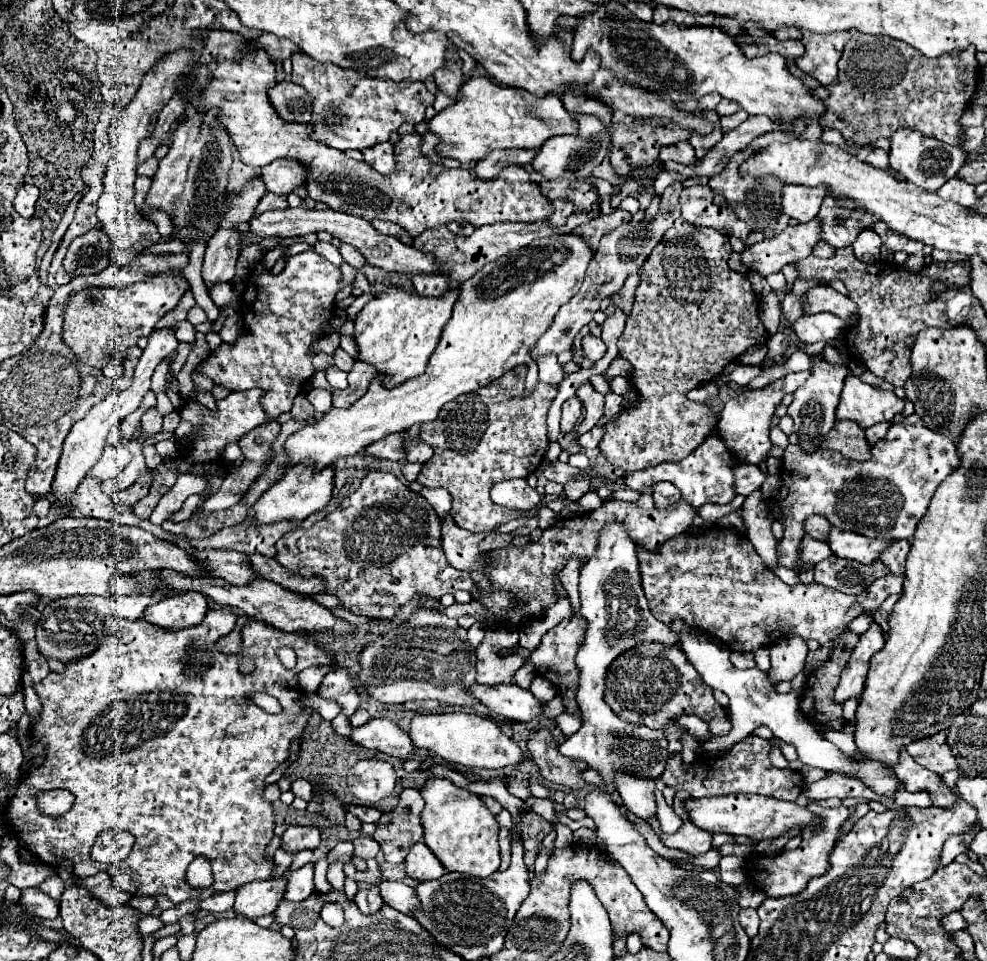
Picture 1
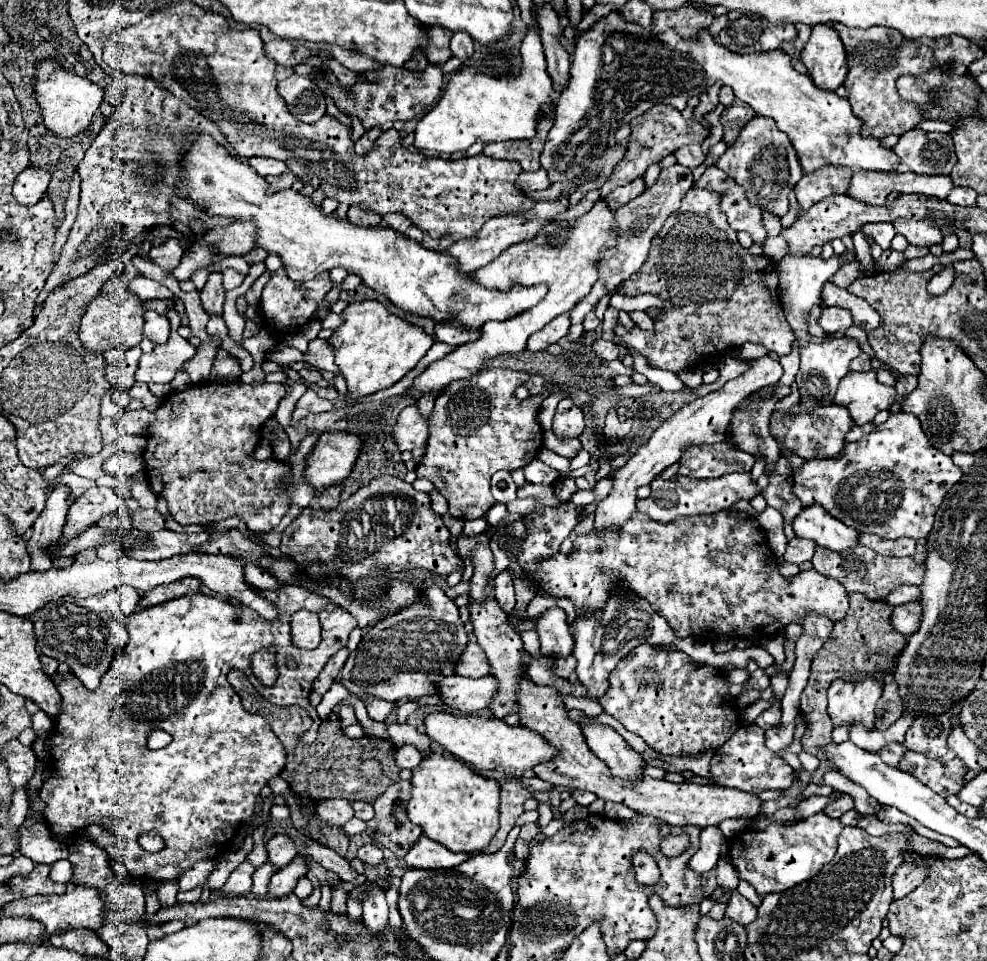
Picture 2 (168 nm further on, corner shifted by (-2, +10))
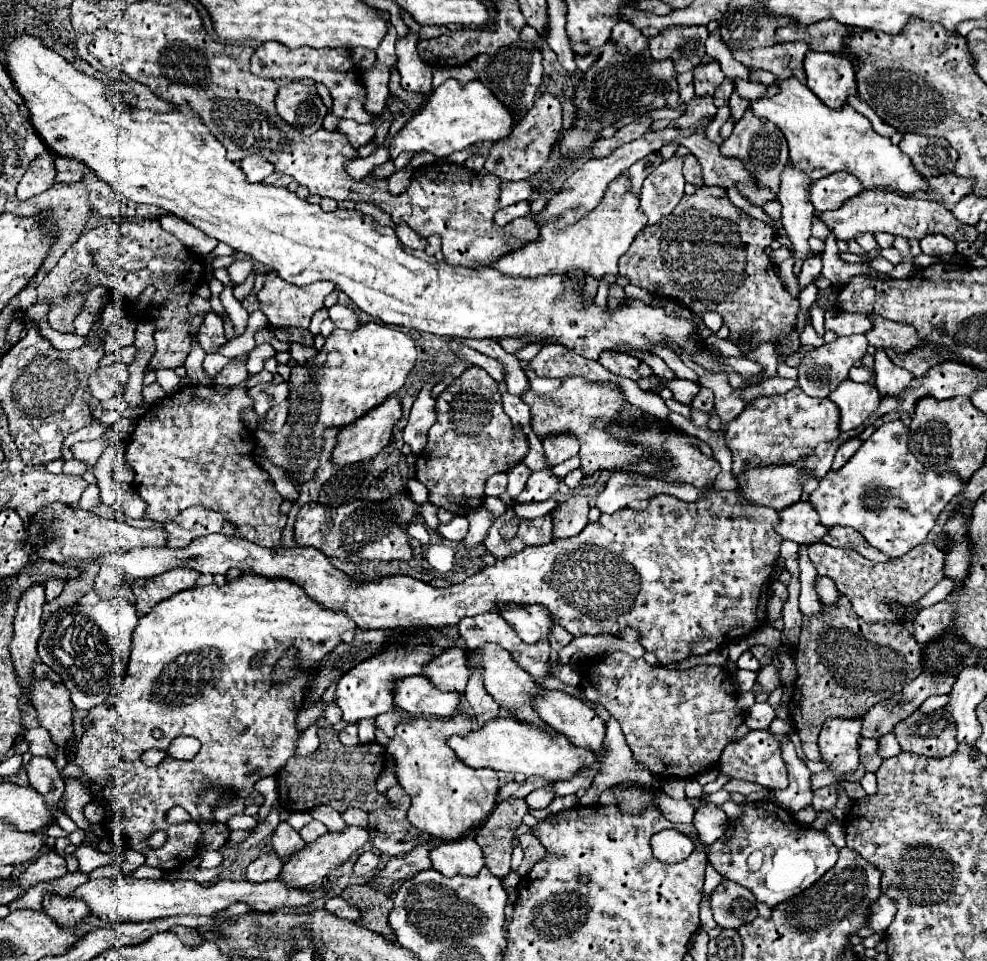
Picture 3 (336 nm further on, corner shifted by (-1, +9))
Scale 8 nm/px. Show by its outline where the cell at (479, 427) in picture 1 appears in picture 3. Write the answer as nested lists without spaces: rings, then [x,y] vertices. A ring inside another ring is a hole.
[[[479,367],[467,369],[447,385],[437,397],[435,411],[437,421],[429,429],[425,451],[417,455],[415,477],[427,487],[435,507],[467,517],[483,505],[487,477],[521,463],[529,453],[529,441],[521,425],[513,425],[503,411],[497,381]]]

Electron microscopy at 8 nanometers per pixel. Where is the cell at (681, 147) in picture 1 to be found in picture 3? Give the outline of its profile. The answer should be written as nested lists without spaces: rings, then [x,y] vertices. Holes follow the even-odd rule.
[[[685,155],[683,157],[683,175],[689,183],[693,185],[703,185],[703,179],[701,179],[701,165],[697,161],[695,155]]]

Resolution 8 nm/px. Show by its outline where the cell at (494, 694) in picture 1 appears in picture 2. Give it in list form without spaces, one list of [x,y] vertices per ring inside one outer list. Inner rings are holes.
[[[438,676],[434,686],[444,706],[456,708],[462,714],[472,714],[488,708],[492,694],[496,692],[496,680],[492,676],[484,678],[462,678],[462,676]]]

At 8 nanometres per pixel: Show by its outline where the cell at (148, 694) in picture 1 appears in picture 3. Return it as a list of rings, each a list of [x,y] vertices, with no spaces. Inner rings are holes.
[[[243,573],[223,587],[217,587],[215,583],[193,587],[161,601],[143,615],[133,629],[131,659],[123,681],[115,685],[107,701],[87,713],[89,725],[75,745],[73,759],[83,773],[75,779],[89,791],[93,803],[105,807],[105,819],[119,827],[125,835],[125,845],[145,855],[145,865],[157,869],[183,867],[199,851],[199,825],[205,821],[215,823],[213,813],[219,801],[245,801],[259,779],[277,775],[287,759],[297,753],[297,741],[301,737],[297,713],[305,699],[309,673],[315,663],[323,661],[323,657],[341,643],[345,631],[355,631],[355,621],[347,615],[315,605],[299,585],[287,579],[267,579],[253,573]],[[289,647],[297,649],[295,675],[283,683],[273,683],[275,665]],[[257,653],[265,653],[265,661],[259,671],[253,671],[249,661]],[[153,729],[161,729],[163,739],[153,739]],[[179,735],[191,735],[201,741],[201,751],[193,759],[181,761],[165,755],[155,767],[147,767],[141,761],[141,755],[147,749],[167,751],[169,743]],[[175,805],[191,815],[189,823],[169,825],[165,821],[167,811]],[[155,829],[167,833],[167,843],[161,849],[149,849],[145,843]]]

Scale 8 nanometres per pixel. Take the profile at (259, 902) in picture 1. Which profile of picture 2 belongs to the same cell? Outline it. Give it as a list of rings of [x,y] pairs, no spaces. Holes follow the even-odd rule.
[[[298,854],[292,860],[292,864],[288,864],[286,868],[282,868],[282,870],[278,870],[278,872],[272,874],[270,884],[268,884],[268,894],[272,898],[280,898],[284,894],[290,894],[296,888],[298,880],[302,876],[306,876],[306,874],[308,874],[308,864],[306,864],[304,856]]]

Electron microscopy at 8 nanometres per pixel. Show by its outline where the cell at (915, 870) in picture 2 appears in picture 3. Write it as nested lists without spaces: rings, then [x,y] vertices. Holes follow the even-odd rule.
[[[881,895],[879,901],[871,907],[869,917],[873,917],[873,919],[869,919],[869,927],[875,929],[875,933],[883,933],[889,927],[895,913],[897,913],[895,901],[891,901],[891,897],[887,897],[887,895]]]

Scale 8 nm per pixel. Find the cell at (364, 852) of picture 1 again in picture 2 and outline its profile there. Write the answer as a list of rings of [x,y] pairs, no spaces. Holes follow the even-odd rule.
[[[364,844],[360,850],[358,850],[358,858],[368,864],[368,866],[378,866],[384,856],[382,856],[382,848],[376,846],[376,844]]]

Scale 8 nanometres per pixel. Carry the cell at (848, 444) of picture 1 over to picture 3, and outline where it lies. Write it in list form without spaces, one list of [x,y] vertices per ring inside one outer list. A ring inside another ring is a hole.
[[[793,387],[777,397],[757,397],[751,401],[743,413],[729,423],[725,441],[733,453],[733,473],[739,475],[751,467],[791,465],[815,451],[819,443],[835,441],[839,435],[839,407],[829,399],[809,397],[799,387]]]

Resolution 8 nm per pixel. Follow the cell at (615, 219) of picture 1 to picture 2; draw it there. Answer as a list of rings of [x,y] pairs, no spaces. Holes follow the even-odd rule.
[[[640,176],[640,178],[632,180],[630,184],[626,184],[626,186],[622,186],[622,188],[616,188],[612,194],[608,194],[608,196],[606,196],[606,202],[608,202],[608,206],[610,206],[612,210],[618,210],[618,208],[622,208],[624,204],[628,204],[632,198],[636,198],[638,194],[642,194],[644,188],[646,188],[646,184],[644,184],[644,178]]]

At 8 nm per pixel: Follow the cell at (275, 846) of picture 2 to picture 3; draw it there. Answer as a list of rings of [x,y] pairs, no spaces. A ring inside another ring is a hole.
[[[263,853],[259,859],[255,859],[247,867],[247,881],[253,881],[253,883],[271,881],[271,879],[279,877],[283,865],[285,863],[281,861],[281,857],[277,853]]]

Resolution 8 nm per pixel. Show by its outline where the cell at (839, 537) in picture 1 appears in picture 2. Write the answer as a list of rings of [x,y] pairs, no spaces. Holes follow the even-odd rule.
[[[820,504],[804,508],[792,522],[792,530],[798,538],[814,540],[818,546],[828,550],[844,550],[856,544],[858,532],[854,528],[848,528],[846,524],[840,524],[840,520],[828,516]]]

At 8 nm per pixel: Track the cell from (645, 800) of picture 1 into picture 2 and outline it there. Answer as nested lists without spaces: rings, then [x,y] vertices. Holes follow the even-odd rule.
[[[582,718],[578,726],[582,728],[588,748],[606,762],[616,776],[642,776],[644,758],[634,752],[614,728],[586,718]]]

